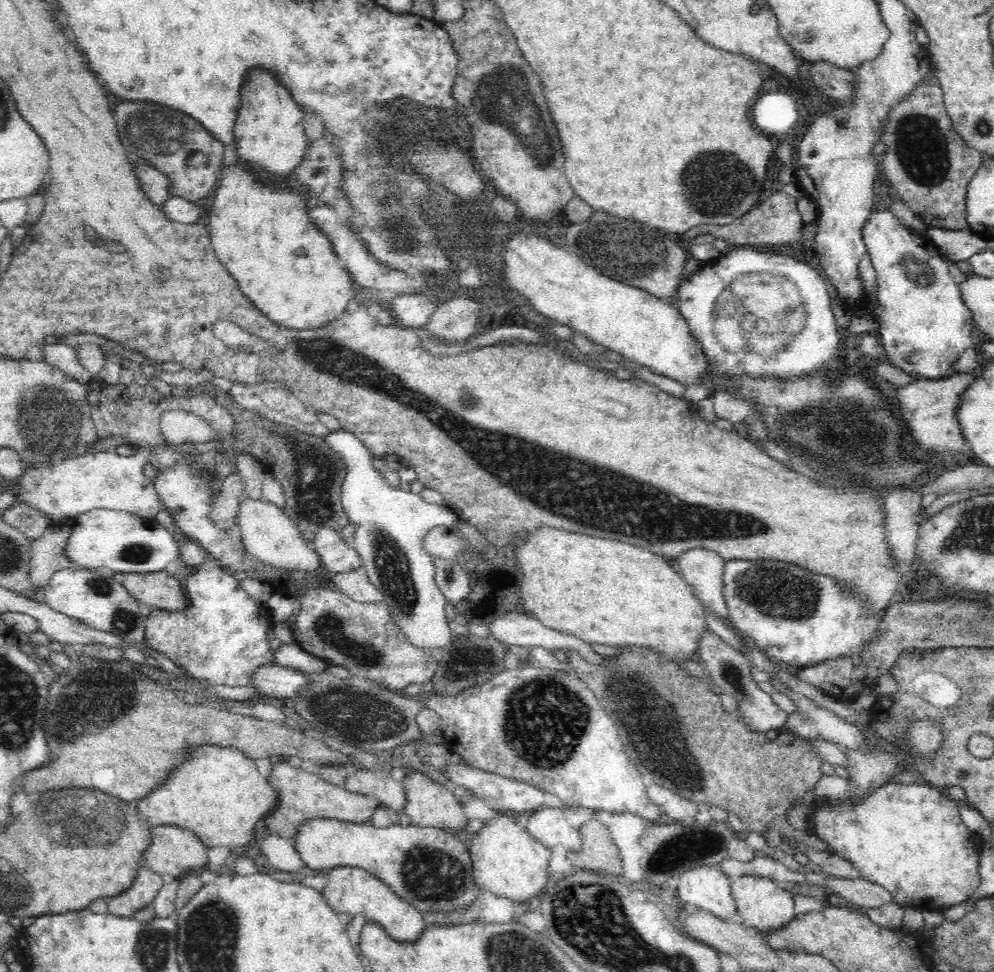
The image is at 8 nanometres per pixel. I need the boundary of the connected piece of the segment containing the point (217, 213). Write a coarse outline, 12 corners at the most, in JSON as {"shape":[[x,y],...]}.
{"shape":[[240,162],[208,214],[215,255],[266,318],[322,328],[350,274],[297,185]]}

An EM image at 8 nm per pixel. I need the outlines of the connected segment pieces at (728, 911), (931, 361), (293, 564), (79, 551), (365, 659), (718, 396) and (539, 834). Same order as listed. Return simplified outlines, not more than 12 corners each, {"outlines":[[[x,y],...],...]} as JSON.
{"outlines":[[[719,864],[686,870],[676,890],[685,912],[736,914]],[[889,208],[863,242],[886,361],[940,379],[974,348],[950,262]],[[245,498],[245,552],[280,570],[322,568],[277,504]],[[94,509],[76,517],[74,567],[158,572],[180,546],[154,517]],[[331,585],[301,594],[306,652],[403,693],[439,651],[410,644],[389,606]],[[729,388],[712,392],[716,416],[732,424],[755,411]],[[543,805],[527,814],[527,831],[546,848],[576,851],[578,830],[564,808]]]}

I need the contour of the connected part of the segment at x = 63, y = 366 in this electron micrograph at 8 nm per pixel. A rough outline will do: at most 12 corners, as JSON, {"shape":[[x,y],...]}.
{"shape":[[45,343],[44,362],[85,385],[96,381],[77,360],[75,348]]}

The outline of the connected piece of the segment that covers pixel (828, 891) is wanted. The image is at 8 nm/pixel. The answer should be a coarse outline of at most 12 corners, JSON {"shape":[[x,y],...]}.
{"shape":[[828,874],[822,894],[863,910],[892,902],[883,886]]}

